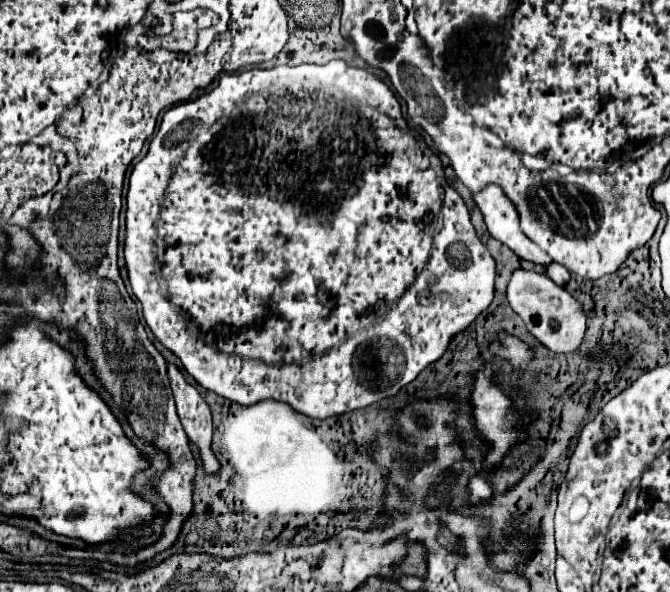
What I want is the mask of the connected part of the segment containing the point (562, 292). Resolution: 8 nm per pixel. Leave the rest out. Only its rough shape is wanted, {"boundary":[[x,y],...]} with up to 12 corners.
{"boundary":[[515,270],[507,300],[545,348],[581,346],[587,314],[547,276]]}

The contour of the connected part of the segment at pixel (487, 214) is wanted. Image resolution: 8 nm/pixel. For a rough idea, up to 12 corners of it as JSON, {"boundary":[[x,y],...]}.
{"boundary":[[489,184],[473,194],[489,234],[519,258],[553,260],[519,228],[505,192]]}

